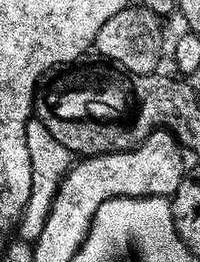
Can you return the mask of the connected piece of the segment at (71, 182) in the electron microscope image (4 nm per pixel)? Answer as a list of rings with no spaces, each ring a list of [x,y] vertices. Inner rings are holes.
[[[164,127],[155,128],[151,134],[143,140],[143,142],[130,150],[112,151],[110,159],[99,159],[97,155],[81,158],[79,161],[73,162],[69,166],[68,174],[60,180],[60,188],[56,190],[56,197],[52,204],[52,210],[49,211],[45,223],[48,227],[89,227],[92,222],[88,215],[95,217],[95,211],[99,205],[96,199],[101,199],[102,202],[110,200],[114,197],[145,197],[147,195],[170,195],[180,188],[180,182],[184,178],[184,163],[181,159],[183,152],[171,130]],[[118,157],[124,157],[124,163],[116,163]],[[110,169],[112,173],[112,181],[108,185],[106,180],[106,171]]]

